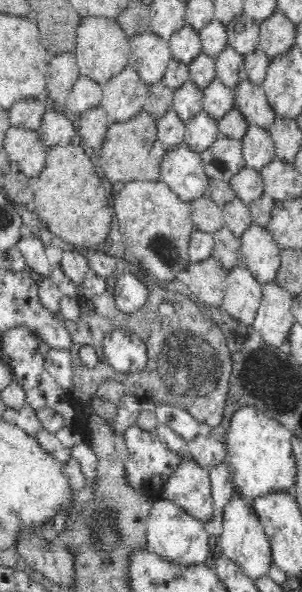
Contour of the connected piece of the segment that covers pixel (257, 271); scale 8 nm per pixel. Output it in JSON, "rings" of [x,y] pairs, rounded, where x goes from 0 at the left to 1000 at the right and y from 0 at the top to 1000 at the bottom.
{"rings":[[[838,375],[805,390],[791,404],[798,441],[831,454],[868,481],[904,475],[927,448],[930,419],[891,387]]]}

